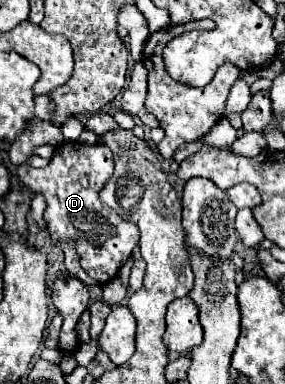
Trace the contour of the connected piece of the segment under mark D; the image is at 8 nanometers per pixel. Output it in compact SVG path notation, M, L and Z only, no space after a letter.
M65 142L55 148L49 166L33 168L29 164L21 164L17 174L27 188L45 196L47 210L43 218L53 242L59 244L61 240L75 240L77 252L81 256L81 268L95 282L105 284L115 278L121 264L139 244L139 230L135 224L125 222L99 200L101 188L113 176L111 150L105 144L85 146L81 142Z

